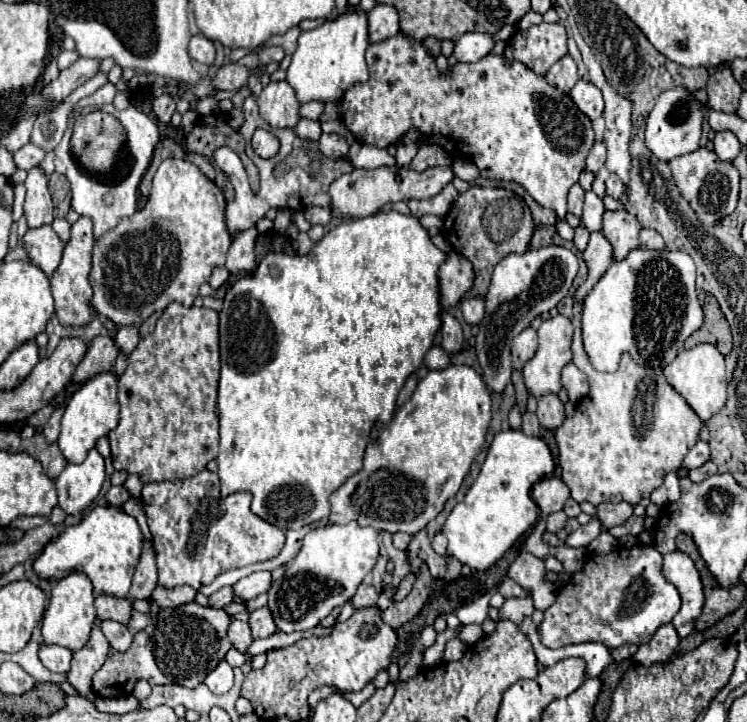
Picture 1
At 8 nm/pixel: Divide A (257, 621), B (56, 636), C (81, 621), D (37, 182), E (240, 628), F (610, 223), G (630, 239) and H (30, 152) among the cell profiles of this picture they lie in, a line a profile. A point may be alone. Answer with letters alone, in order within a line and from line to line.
A
B C
D
E
F G
H

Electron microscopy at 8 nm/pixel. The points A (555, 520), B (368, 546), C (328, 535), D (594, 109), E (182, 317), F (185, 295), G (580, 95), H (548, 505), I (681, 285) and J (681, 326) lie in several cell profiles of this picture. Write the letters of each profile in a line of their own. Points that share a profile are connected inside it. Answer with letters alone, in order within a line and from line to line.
A
B C
D G
E
F
H
I J

